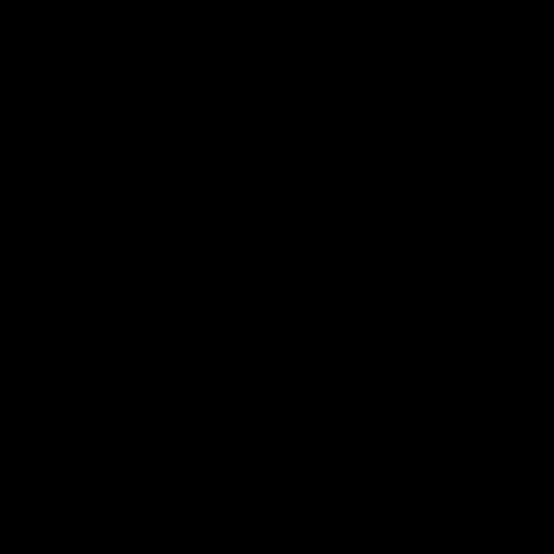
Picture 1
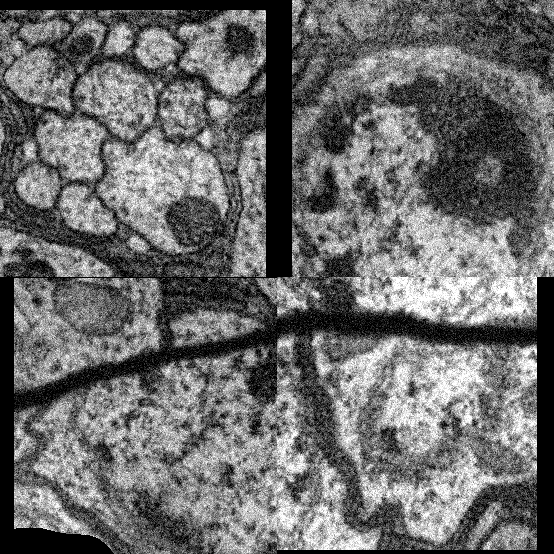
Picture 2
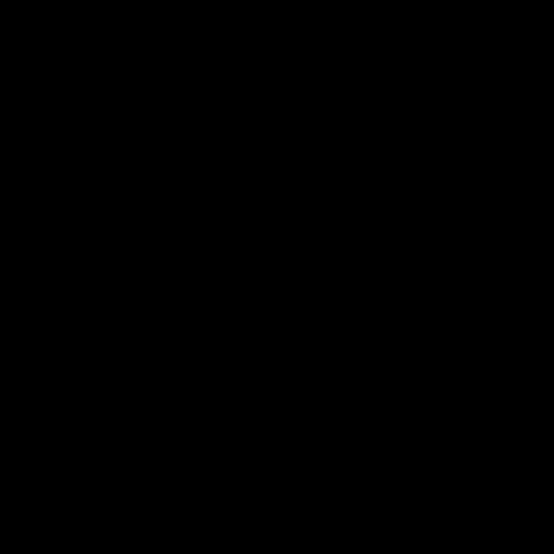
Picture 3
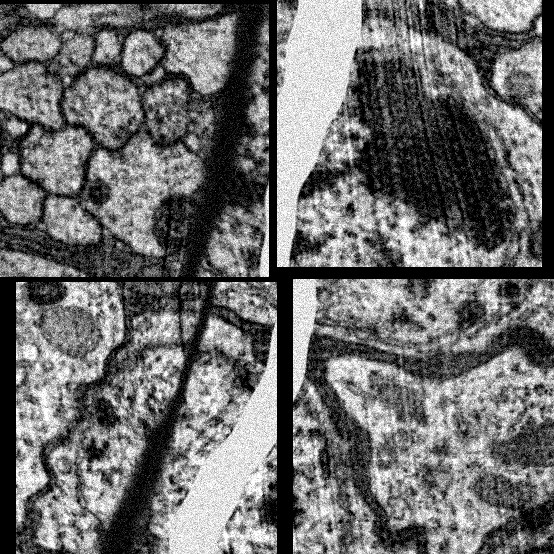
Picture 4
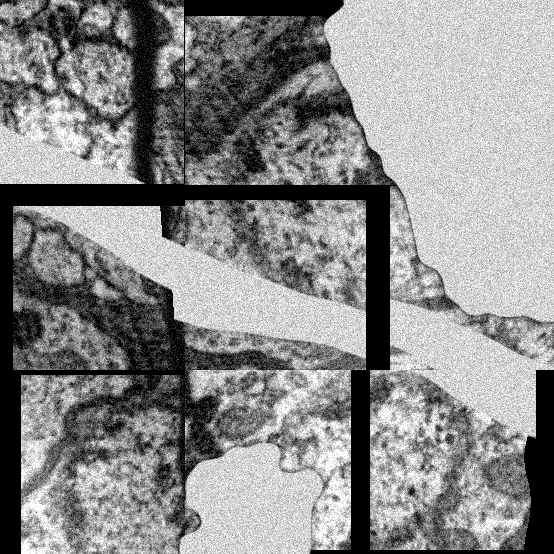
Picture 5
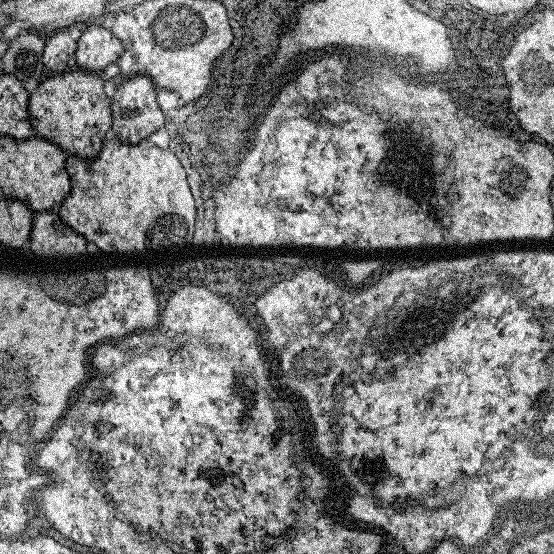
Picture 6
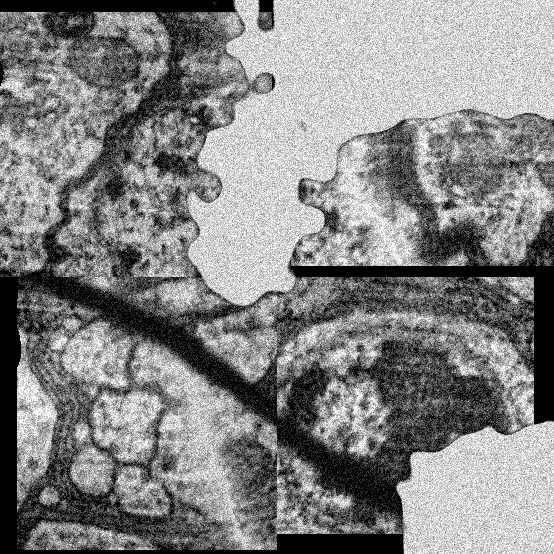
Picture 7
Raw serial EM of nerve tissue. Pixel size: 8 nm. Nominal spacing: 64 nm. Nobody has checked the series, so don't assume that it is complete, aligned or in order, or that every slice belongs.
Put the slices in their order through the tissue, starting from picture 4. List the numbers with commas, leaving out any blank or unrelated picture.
4, 7, 2, 5, 6

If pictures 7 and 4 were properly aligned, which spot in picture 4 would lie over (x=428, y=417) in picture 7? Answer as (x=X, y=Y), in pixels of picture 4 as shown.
(x=406, y=137)

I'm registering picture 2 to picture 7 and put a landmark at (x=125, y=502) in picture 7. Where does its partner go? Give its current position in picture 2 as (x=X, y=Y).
(x=70, y=217)

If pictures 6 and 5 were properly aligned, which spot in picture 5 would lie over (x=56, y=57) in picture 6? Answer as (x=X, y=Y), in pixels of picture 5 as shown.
(x=91, y=25)

